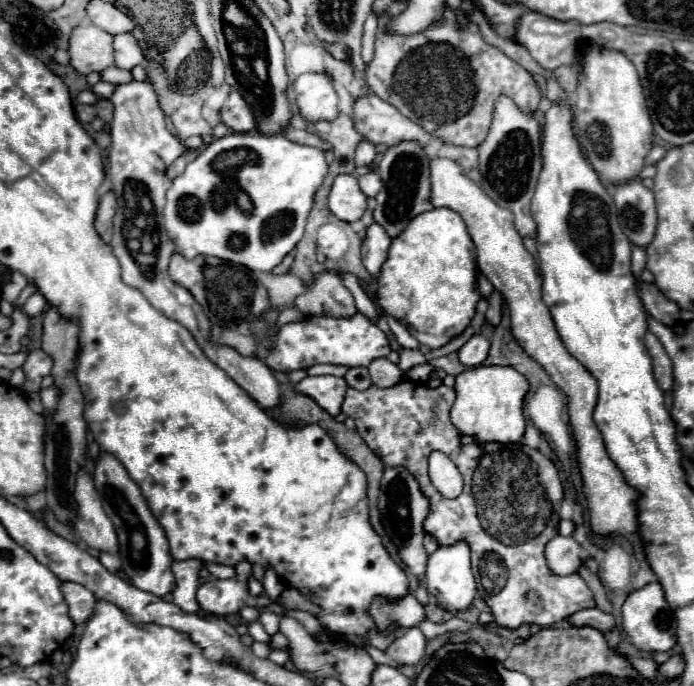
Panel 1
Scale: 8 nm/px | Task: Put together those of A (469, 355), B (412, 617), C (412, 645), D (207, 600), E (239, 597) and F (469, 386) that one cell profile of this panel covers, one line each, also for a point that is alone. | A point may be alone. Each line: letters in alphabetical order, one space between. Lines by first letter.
A
B
C
D E
F

